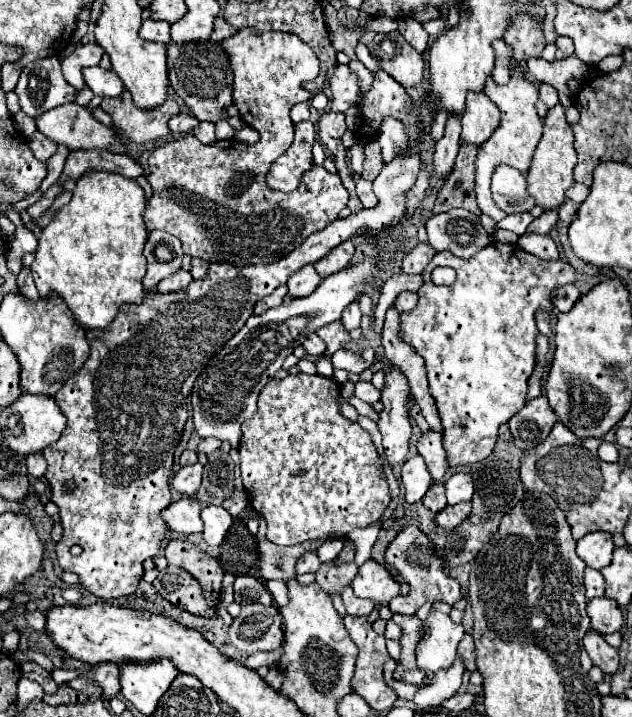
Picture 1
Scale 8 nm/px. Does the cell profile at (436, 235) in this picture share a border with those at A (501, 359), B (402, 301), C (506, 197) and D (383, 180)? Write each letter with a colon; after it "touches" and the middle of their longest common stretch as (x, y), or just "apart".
A: touches (464, 258)
B: apart
C: apart
D: apart

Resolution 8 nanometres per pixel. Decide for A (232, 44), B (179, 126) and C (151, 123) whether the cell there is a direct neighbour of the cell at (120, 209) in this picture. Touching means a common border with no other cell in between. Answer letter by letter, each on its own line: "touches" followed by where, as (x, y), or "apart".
A: touches (143, 219)
B: apart
C: apart

